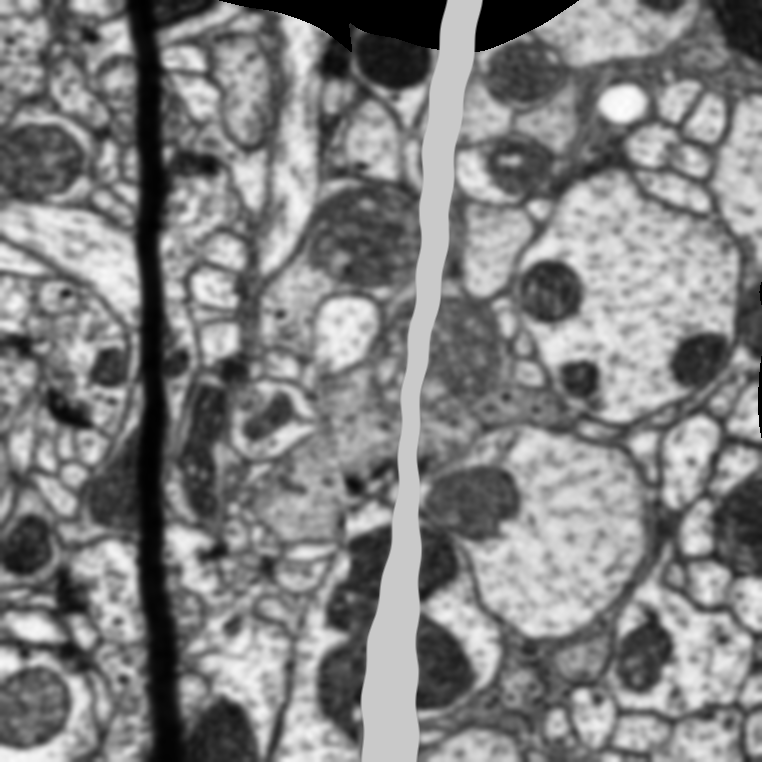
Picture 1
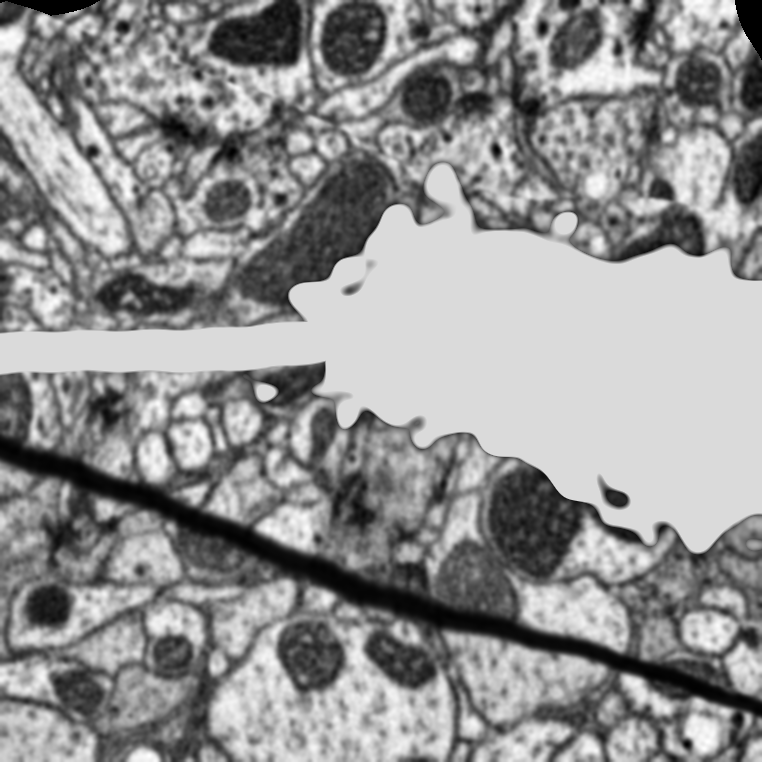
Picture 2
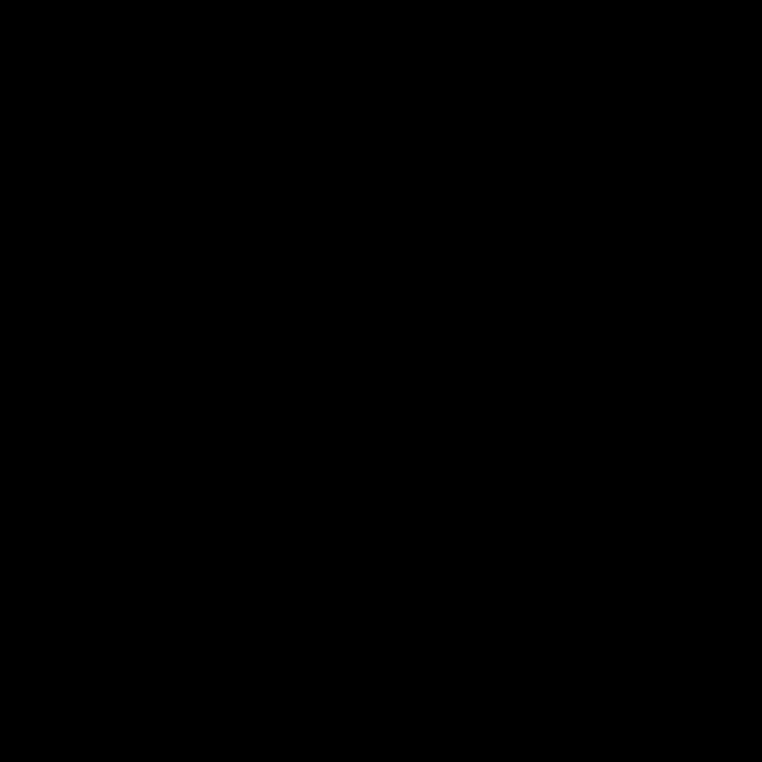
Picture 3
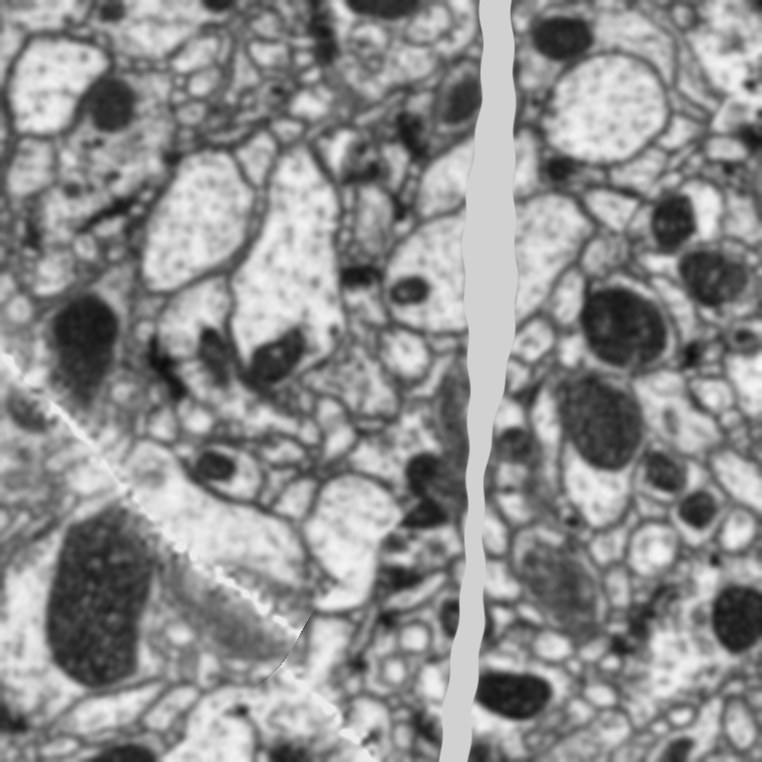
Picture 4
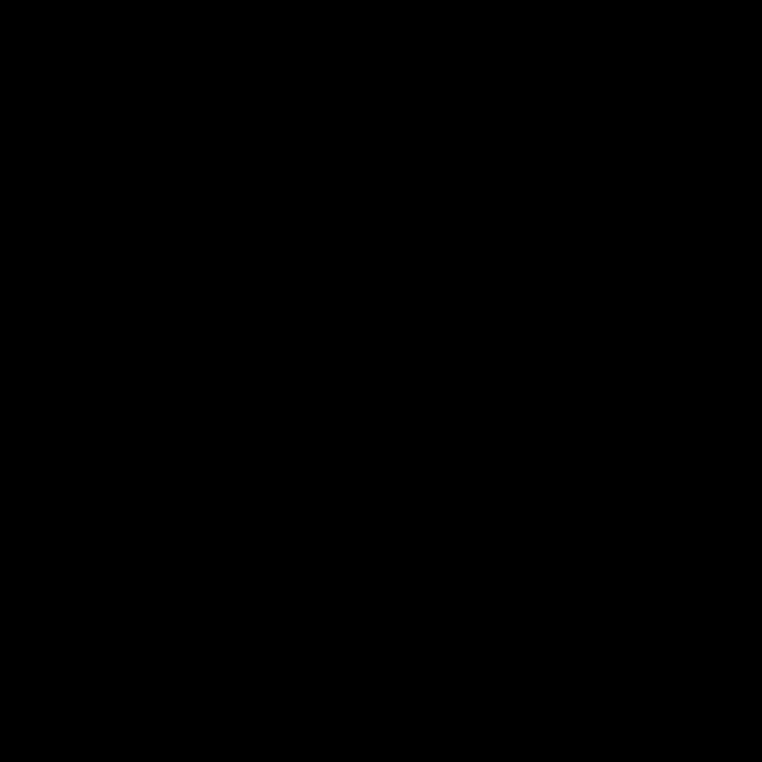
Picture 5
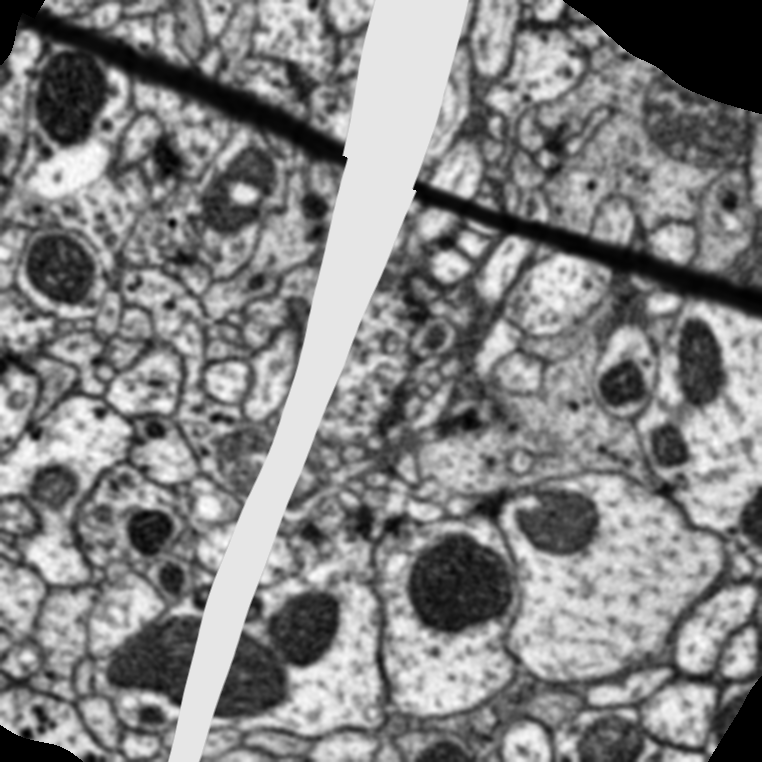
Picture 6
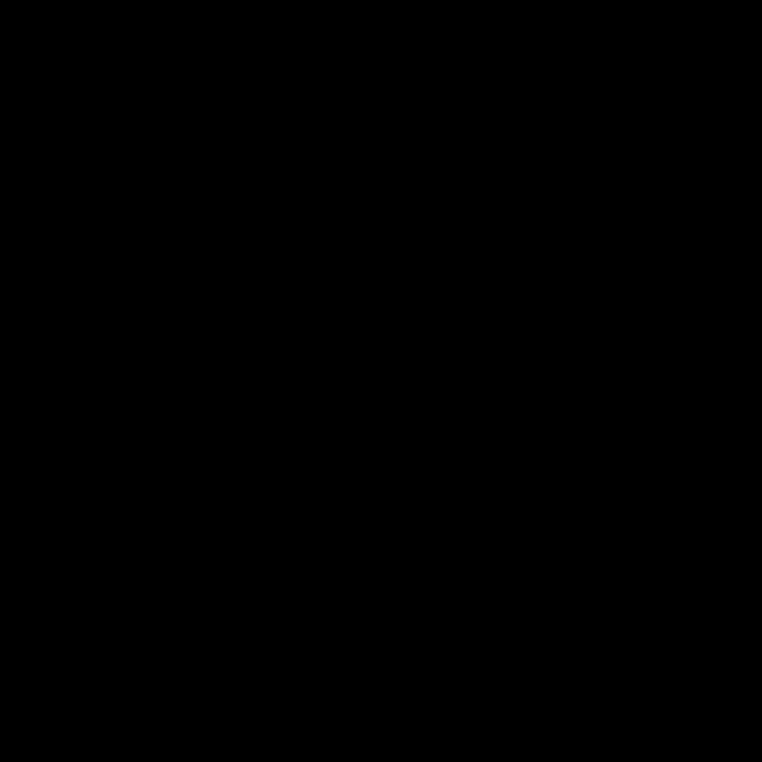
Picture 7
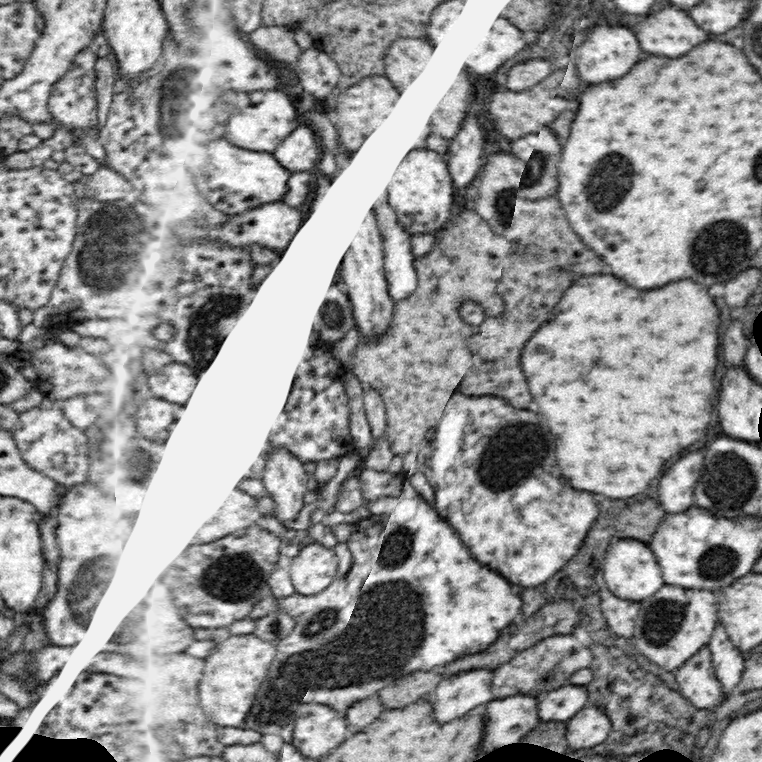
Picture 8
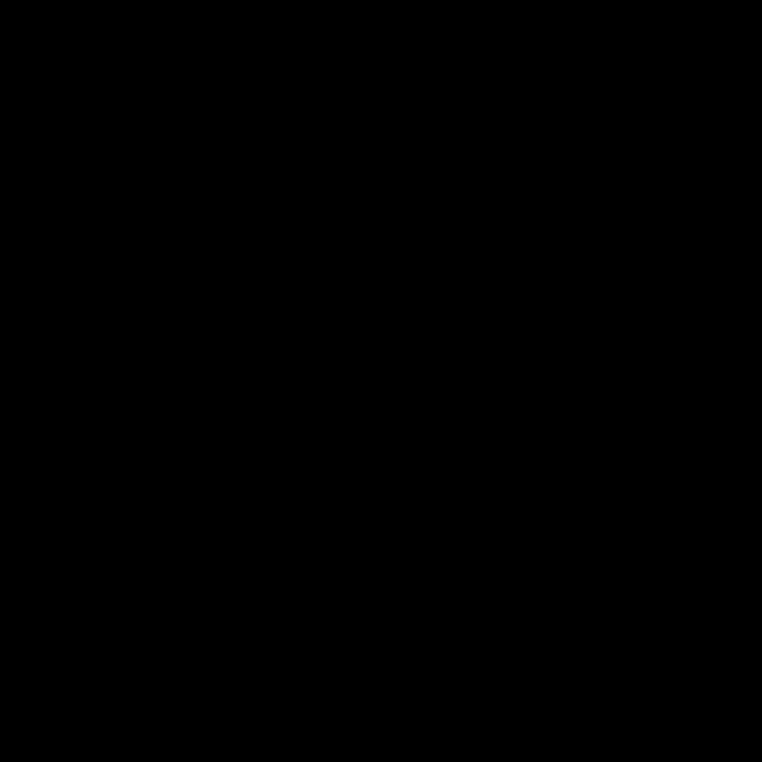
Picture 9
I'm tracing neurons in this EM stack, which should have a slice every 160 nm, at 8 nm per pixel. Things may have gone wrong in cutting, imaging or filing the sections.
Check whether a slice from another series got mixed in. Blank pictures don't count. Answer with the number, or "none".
4

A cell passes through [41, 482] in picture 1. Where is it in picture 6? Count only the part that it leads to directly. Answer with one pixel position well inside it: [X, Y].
[151, 386]

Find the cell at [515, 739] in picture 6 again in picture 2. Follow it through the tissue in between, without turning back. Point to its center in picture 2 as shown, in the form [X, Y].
[706, 631]

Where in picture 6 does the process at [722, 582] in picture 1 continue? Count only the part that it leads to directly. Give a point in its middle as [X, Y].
[680, 715]

